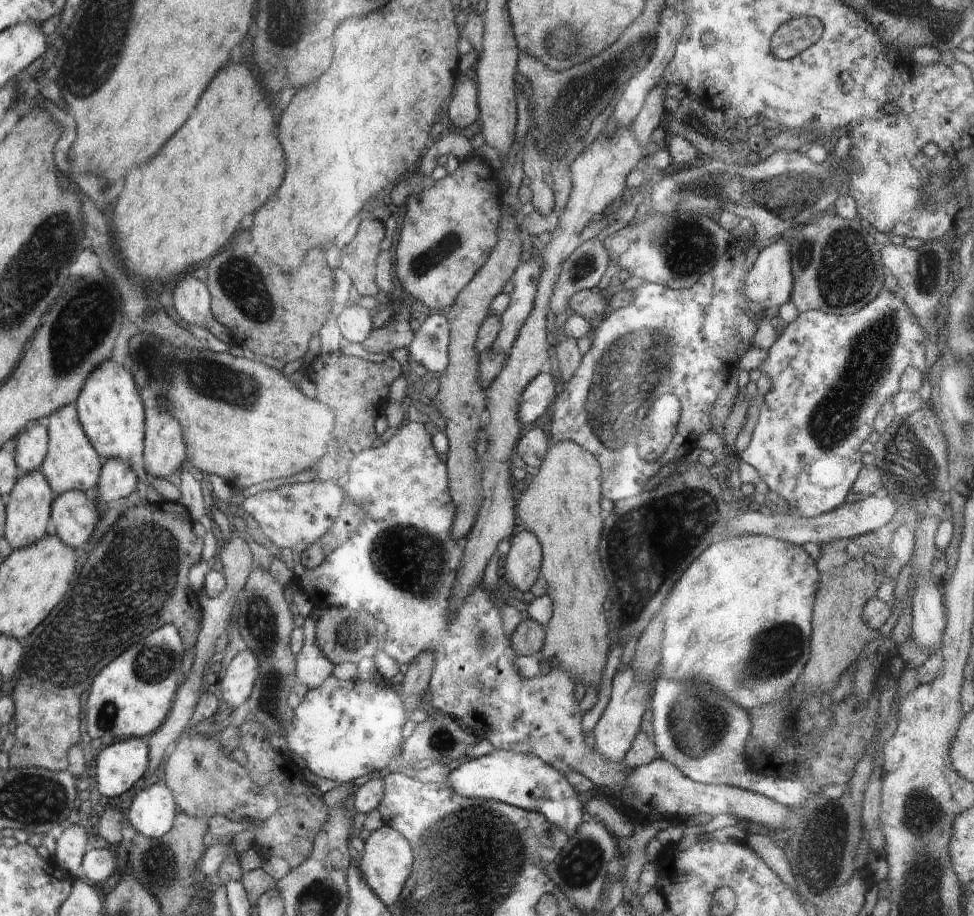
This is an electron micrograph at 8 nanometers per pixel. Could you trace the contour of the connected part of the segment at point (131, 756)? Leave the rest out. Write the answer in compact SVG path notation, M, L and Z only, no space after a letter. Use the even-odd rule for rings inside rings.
M140 738L105 744L96 757L96 780L104 796L116 798L143 780L149 745Z

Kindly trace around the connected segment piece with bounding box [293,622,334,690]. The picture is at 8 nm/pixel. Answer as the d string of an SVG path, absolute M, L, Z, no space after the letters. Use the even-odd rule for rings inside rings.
M308 622L304 630L303 647L295 655L294 678L296 681L306 684L308 690L317 689L332 675L333 662L325 657L314 640L314 626Z

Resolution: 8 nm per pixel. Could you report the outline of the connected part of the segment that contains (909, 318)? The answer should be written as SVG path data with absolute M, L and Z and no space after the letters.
M887 290L886 294L882 292L872 302L869 302L866 308L852 314L831 315L822 311L800 313L795 321L787 324L782 334L767 350L760 370L772 381L771 388L759 400L759 418L753 430L751 442L744 451L738 453L738 456L743 462L748 462L758 470L761 480L768 485L768 488L779 494L791 506L792 514L798 514L802 517L815 517L842 506L844 498L851 490L854 481L858 478L860 469L863 467L862 462L860 462L863 455L860 454L860 444L868 440L873 431L875 416L880 412L881 406L889 399L893 400L894 396L900 392L899 380L902 373L912 364L912 360L920 358L922 362L926 362L926 344L928 341L926 332L920 326L913 312L907 307L901 295Z

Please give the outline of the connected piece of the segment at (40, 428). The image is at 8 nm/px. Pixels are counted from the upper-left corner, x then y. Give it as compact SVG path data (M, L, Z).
M34 424L32 428L20 432L14 453L19 469L26 474L43 464L48 445L50 434L42 424Z

